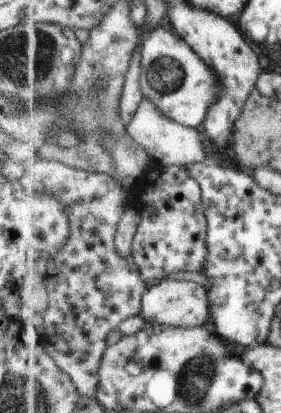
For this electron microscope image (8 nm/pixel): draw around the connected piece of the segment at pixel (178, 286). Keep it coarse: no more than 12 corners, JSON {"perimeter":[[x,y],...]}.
{"perimeter":[[165,279],[144,293],[147,324],[210,326],[210,291]]}

